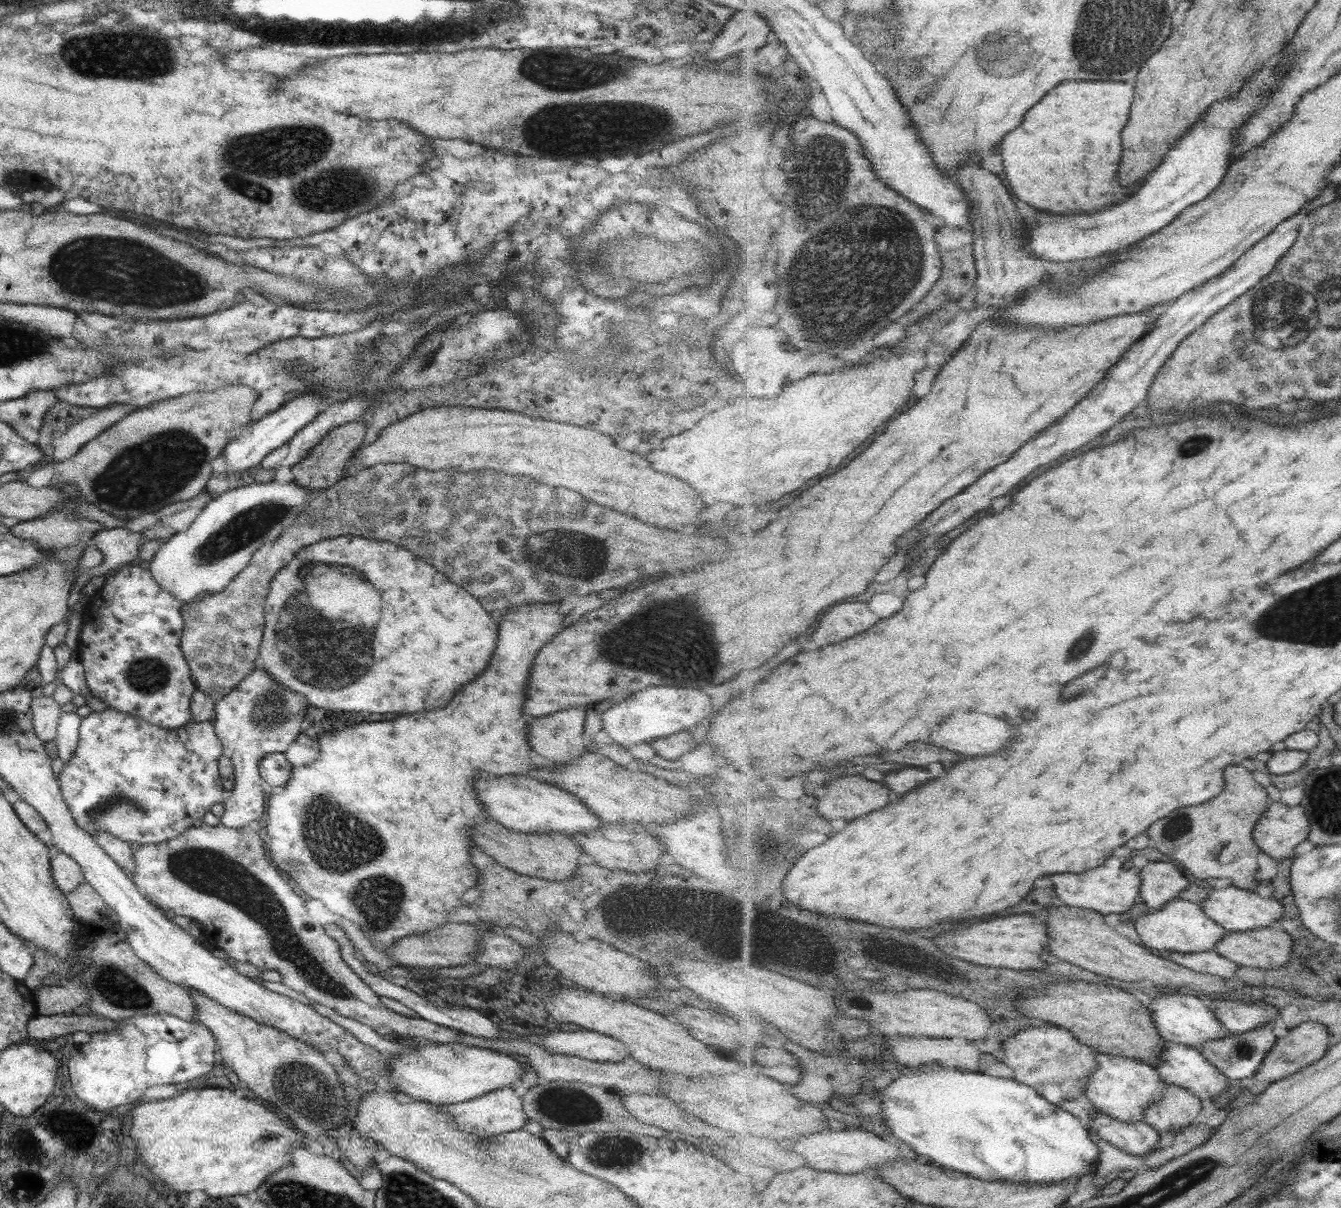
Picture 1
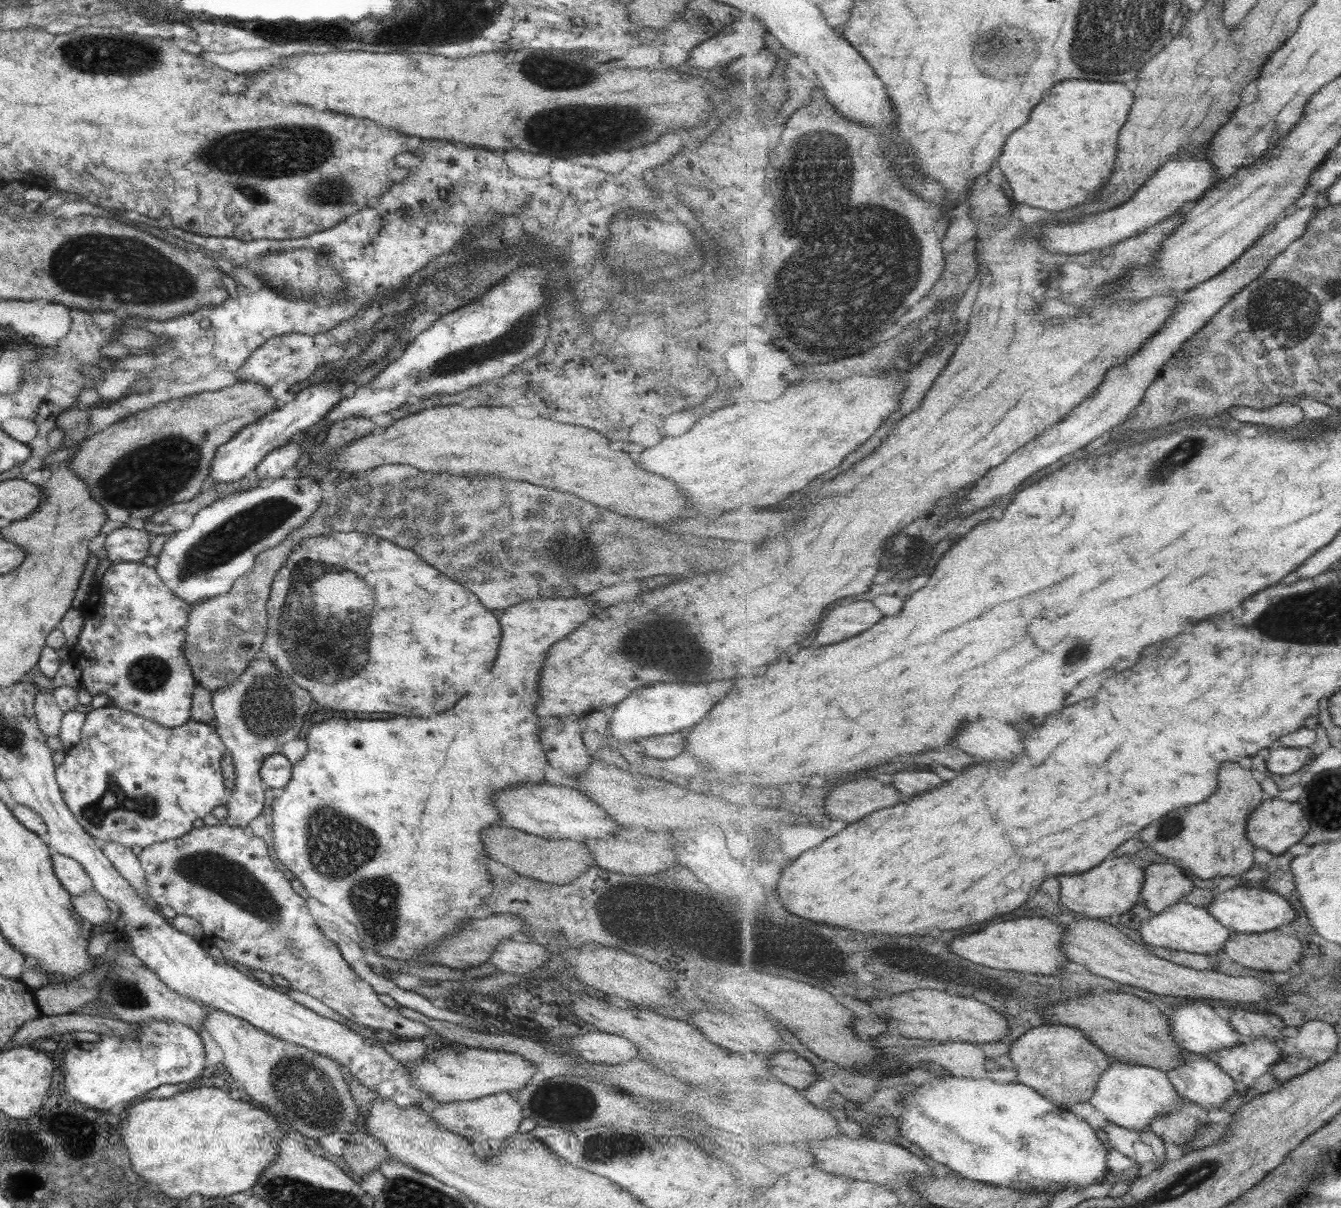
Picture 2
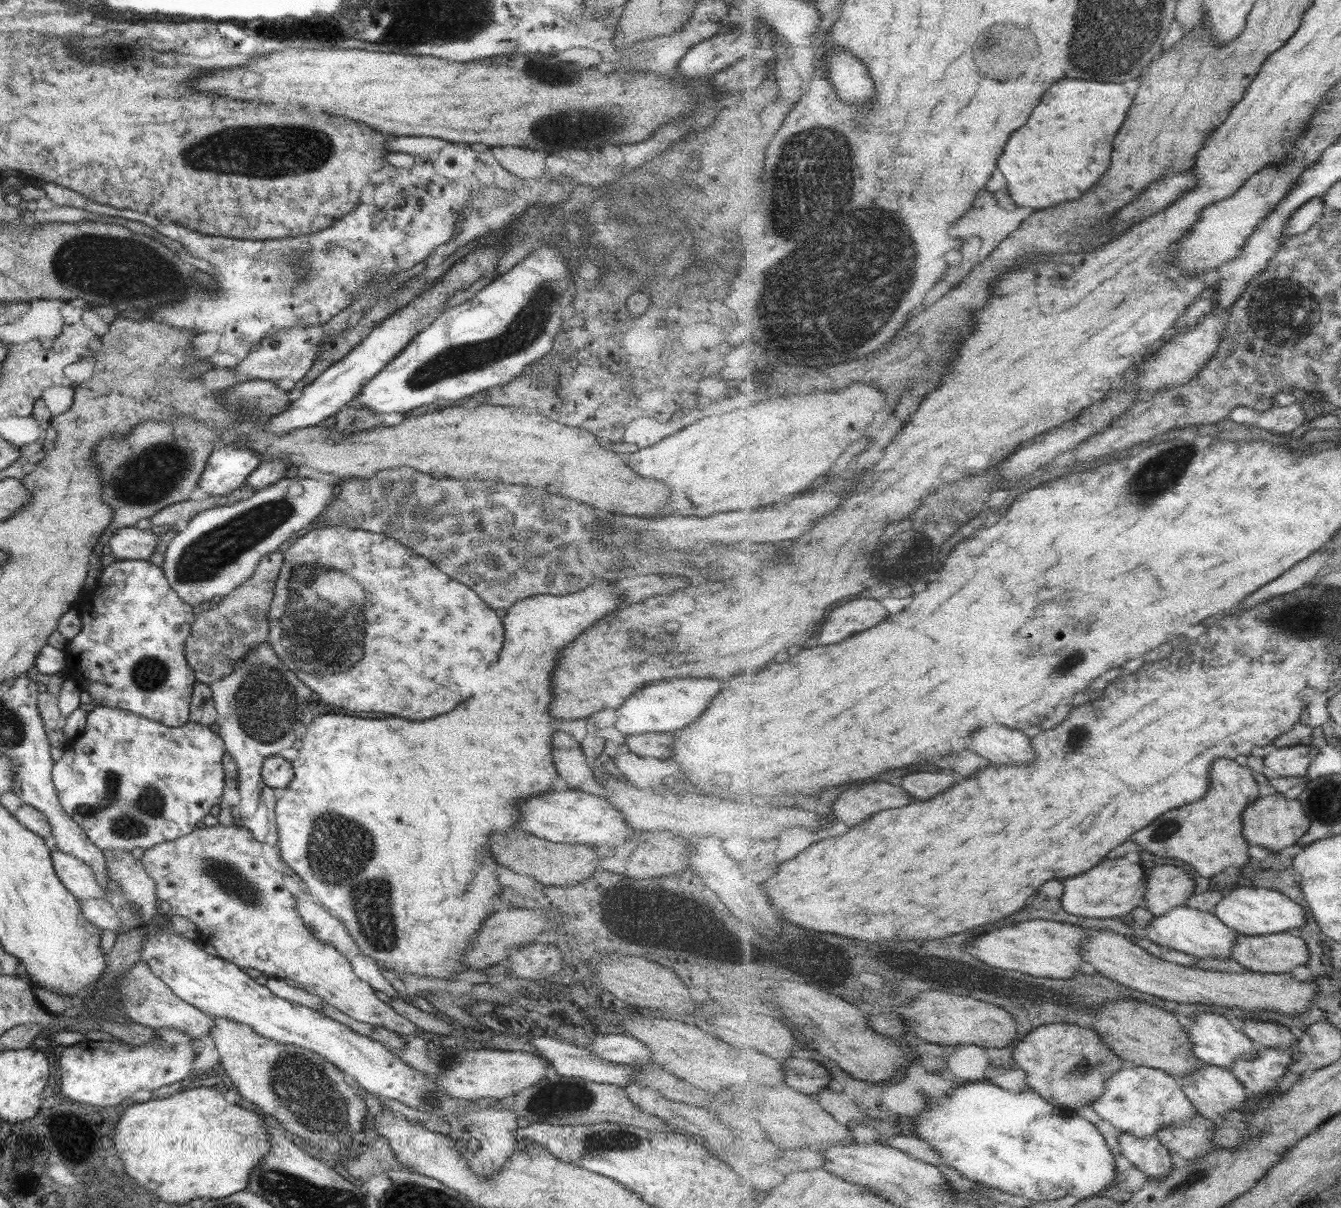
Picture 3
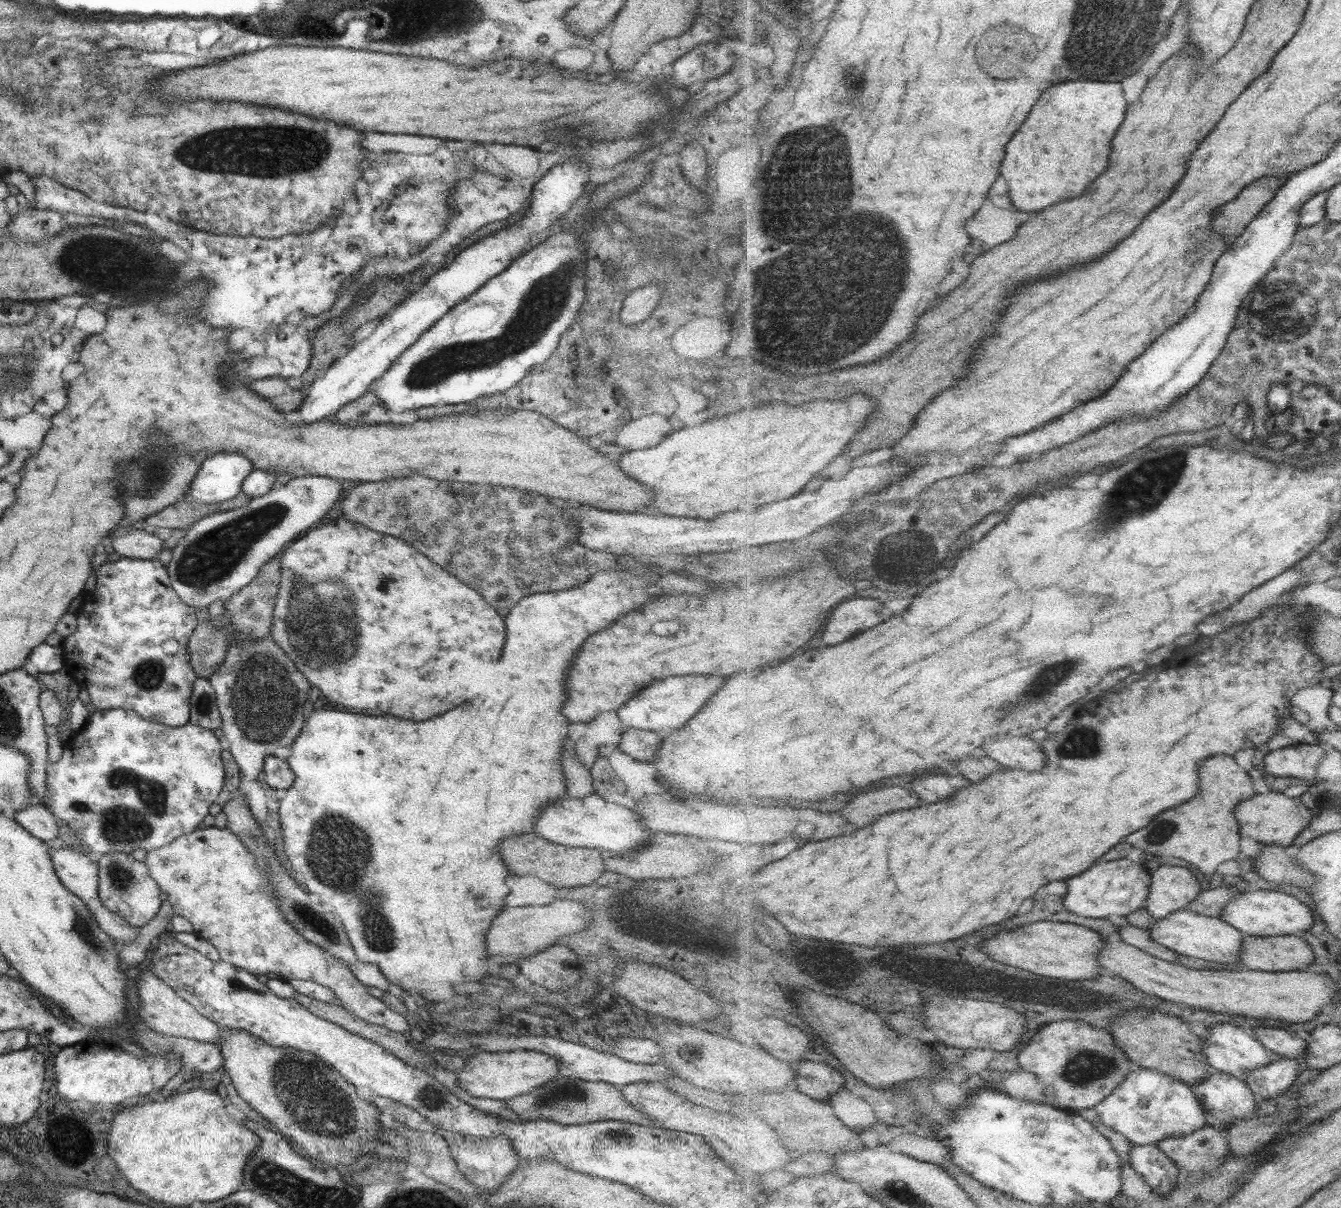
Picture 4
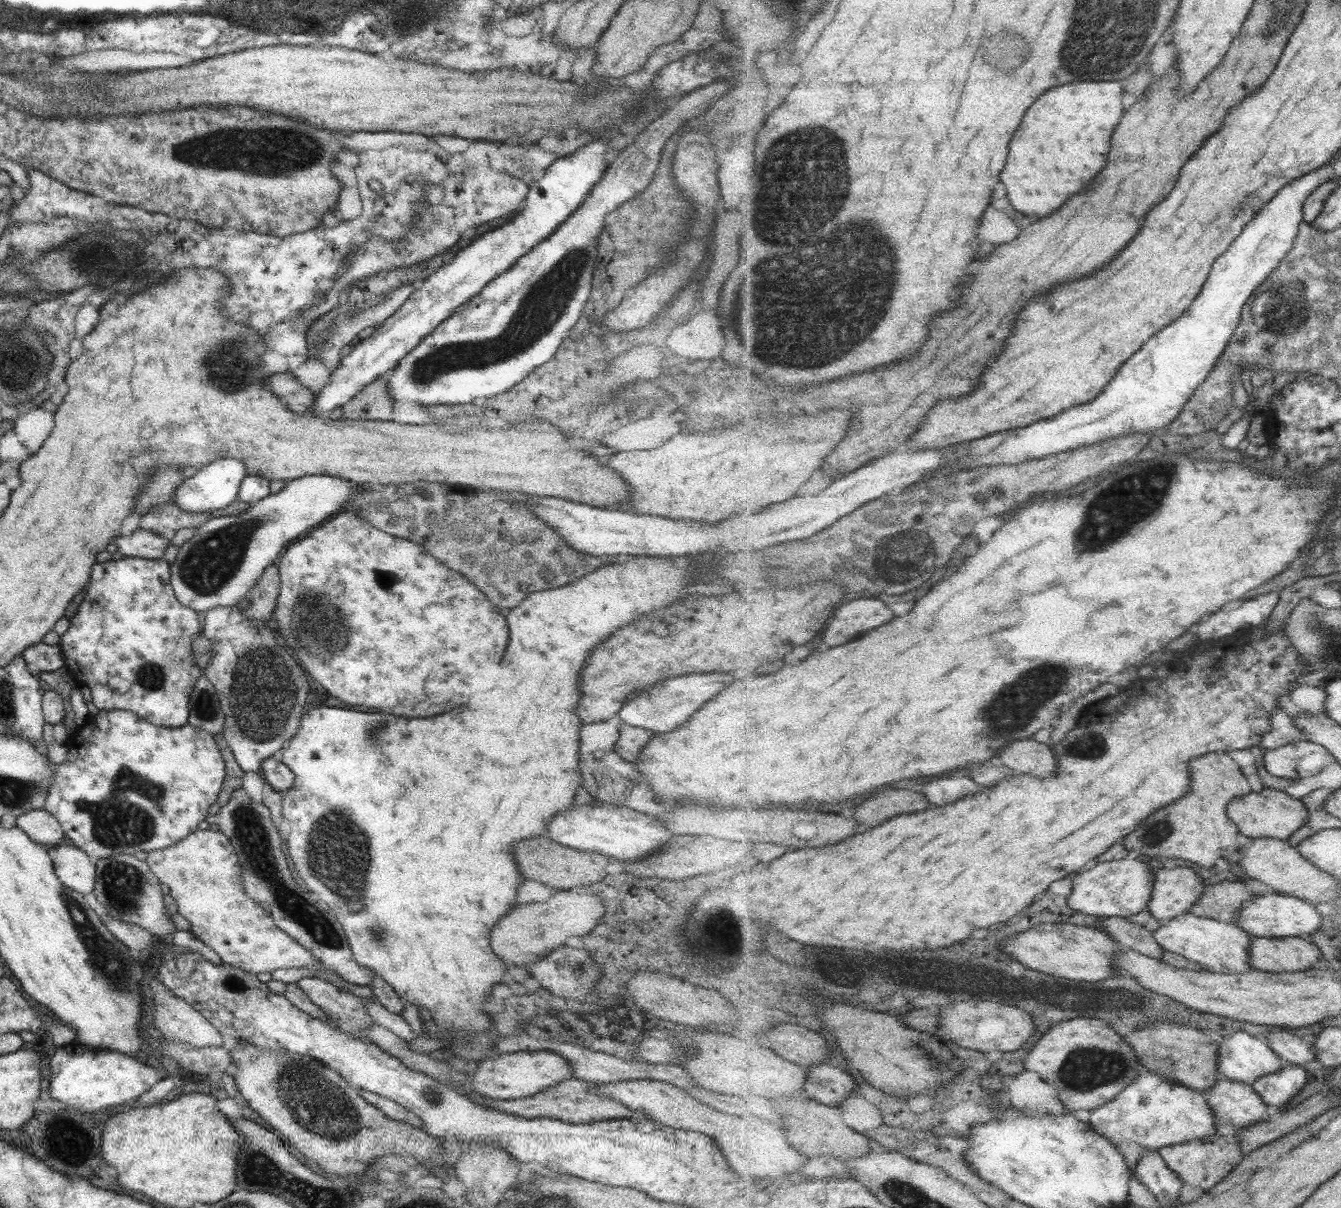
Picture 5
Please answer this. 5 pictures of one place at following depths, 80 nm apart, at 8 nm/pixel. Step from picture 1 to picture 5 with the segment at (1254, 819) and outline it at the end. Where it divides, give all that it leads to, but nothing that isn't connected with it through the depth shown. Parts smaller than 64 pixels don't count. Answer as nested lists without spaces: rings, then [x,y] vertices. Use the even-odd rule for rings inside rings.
[[[1215,752],[1191,760],[1191,776],[1191,792],[1183,796],[1183,800],[1161,808],[1161,816],[1149,816],[1123,840],[1125,848],[1139,850],[1142,858],[1182,858],[1204,868],[1213,868],[1219,858],[1240,850],[1237,840],[1240,829],[1228,816],[1228,804],[1252,792],[1240,765],[1228,752]]]

